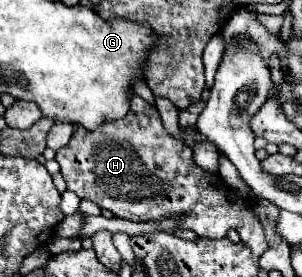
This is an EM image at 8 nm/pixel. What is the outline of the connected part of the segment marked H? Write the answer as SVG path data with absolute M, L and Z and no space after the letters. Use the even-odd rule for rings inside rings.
M130 92L130 110L124 118L100 124L94 132L84 126L76 126L72 140L56 152L56 162L60 164L68 190L80 198L92 200L102 210L110 210L118 218L134 222L178 218L180 230L194 230L202 238L224 238L228 230L236 230L242 244L252 250L254 260L258 260L268 248L264 226L254 212L254 204L230 188L216 172L200 168L192 158L192 148L166 132L156 106L148 104L134 92Z

